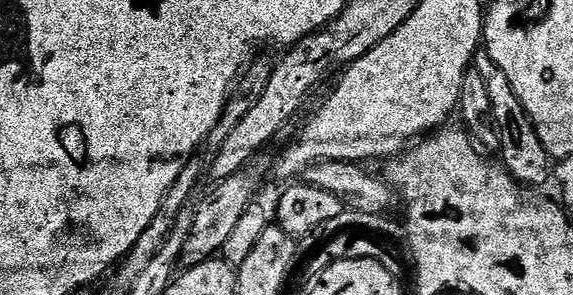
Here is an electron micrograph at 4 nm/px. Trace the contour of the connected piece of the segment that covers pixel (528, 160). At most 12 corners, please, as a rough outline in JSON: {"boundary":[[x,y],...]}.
{"boundary":[[476,55],[489,92],[503,167],[543,186],[552,171],[537,130],[509,78]]}

